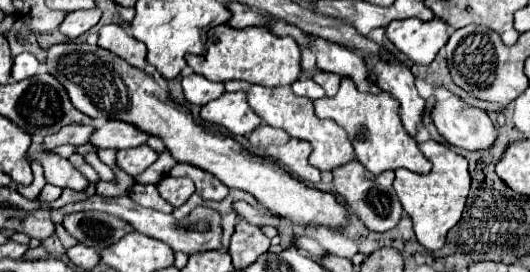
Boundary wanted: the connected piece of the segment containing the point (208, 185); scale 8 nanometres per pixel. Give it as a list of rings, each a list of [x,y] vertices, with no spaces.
[[[177,164],[171,172],[171,176],[187,176],[195,182],[197,194],[207,200],[223,200],[229,194],[229,188],[211,172],[205,172],[191,164]]]

